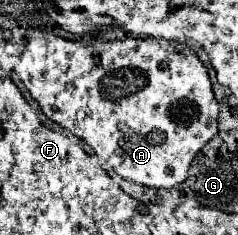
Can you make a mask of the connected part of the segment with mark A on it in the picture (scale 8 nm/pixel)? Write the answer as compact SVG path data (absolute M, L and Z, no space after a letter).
M28 28L28 44L16 66L16 76L50 120L90 144L90 148L104 158L116 174L142 186L172 188L188 178L190 162L218 132L221 86L213 86L212 92L212 84L217 82L216 72L205 52L196 53L204 64L194 54L162 50L162 44L152 38L86 44L64 40L48 30Z

